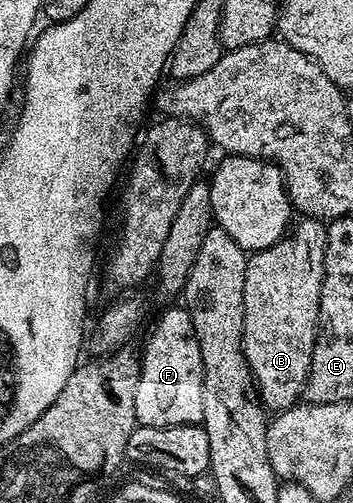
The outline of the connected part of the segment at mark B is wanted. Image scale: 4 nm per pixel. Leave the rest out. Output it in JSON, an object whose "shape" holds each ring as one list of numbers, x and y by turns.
{"shape":[[301,218,295,226,291,228,289,234,279,239,274,245,270,245,261,251,253,251,248,255,246,265,246,285,244,286,244,356,248,362,248,368,252,370,252,381,254,390,259,402,263,404,269,412,279,413,295,407,298,400,304,393,304,382,308,380,310,373,310,361,314,353,316,344,316,328,320,325,320,294,322,293,322,281,324,280,324,262,326,261,326,241,328,240,327,226,321,220]]}

